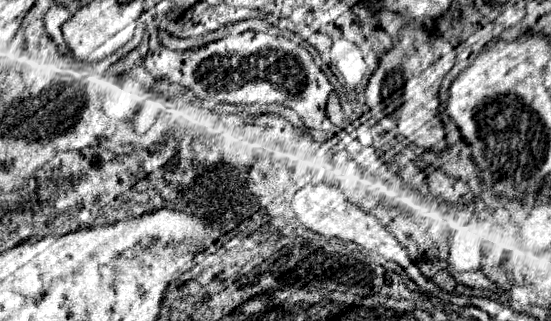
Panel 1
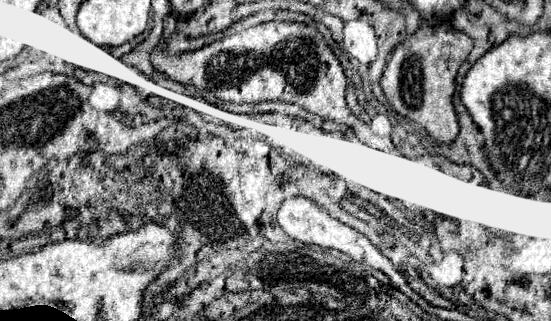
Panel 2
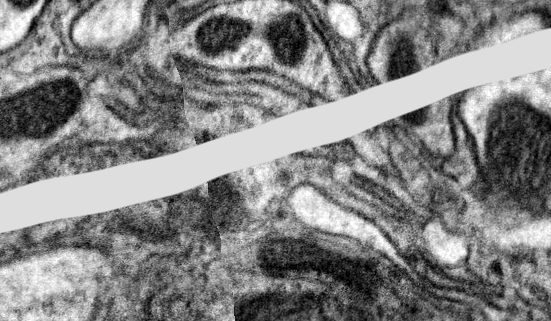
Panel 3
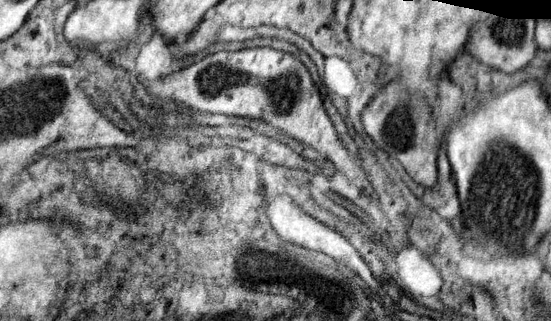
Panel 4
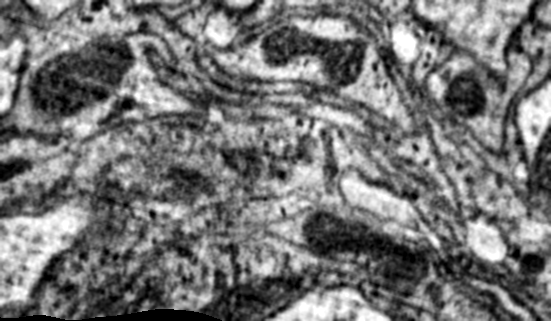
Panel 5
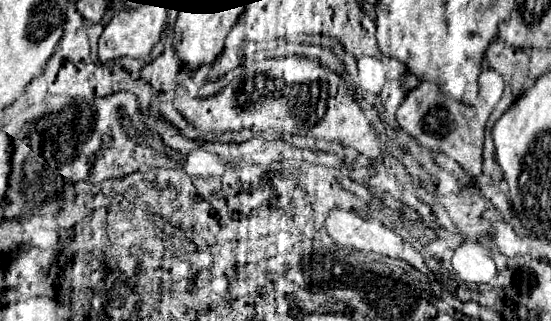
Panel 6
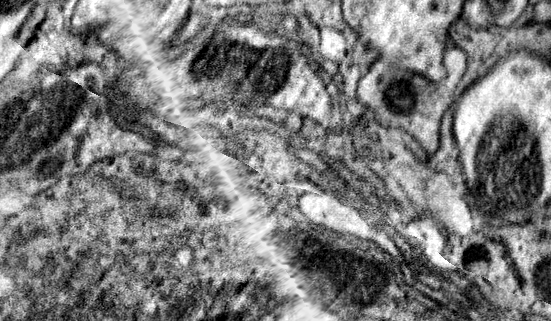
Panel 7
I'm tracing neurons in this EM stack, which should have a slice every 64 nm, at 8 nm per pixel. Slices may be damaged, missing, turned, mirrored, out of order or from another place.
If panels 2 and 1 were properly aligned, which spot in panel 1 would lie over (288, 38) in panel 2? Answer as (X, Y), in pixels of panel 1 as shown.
(275, 48)

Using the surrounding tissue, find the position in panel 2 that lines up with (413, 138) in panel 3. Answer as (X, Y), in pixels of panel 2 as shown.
(416, 125)

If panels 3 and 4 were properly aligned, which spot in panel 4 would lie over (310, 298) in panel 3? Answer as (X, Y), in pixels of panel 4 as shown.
(281, 315)

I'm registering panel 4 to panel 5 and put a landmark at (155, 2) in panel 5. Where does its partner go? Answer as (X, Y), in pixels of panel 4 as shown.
(89, 33)

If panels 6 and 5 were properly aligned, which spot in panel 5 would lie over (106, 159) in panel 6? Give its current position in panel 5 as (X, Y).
(131, 99)

